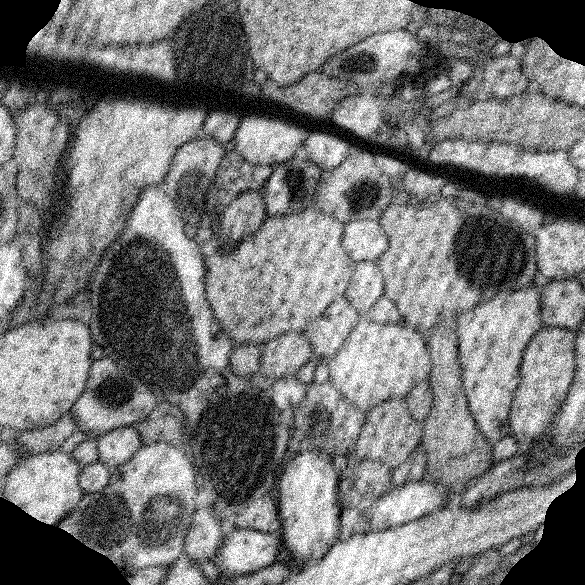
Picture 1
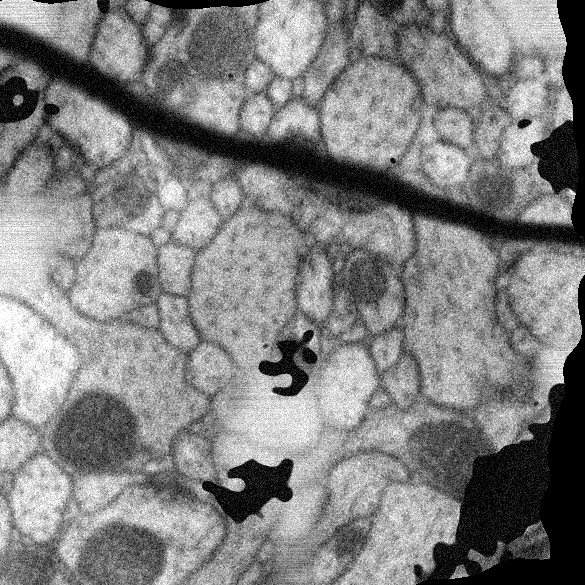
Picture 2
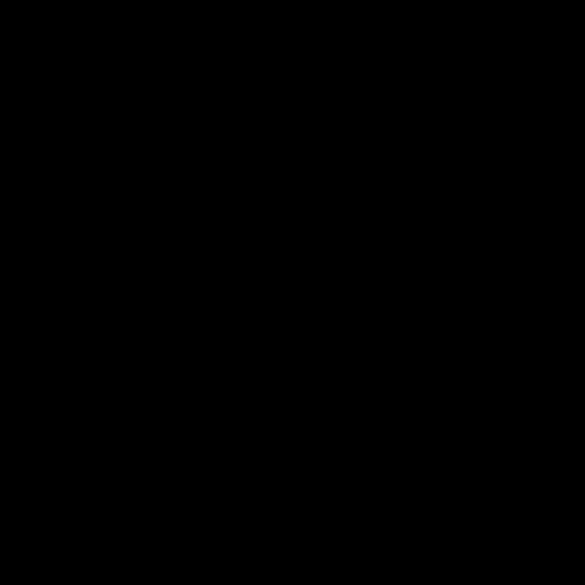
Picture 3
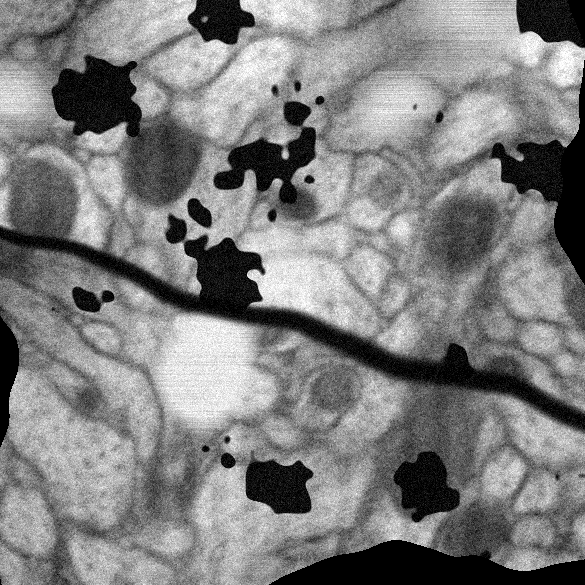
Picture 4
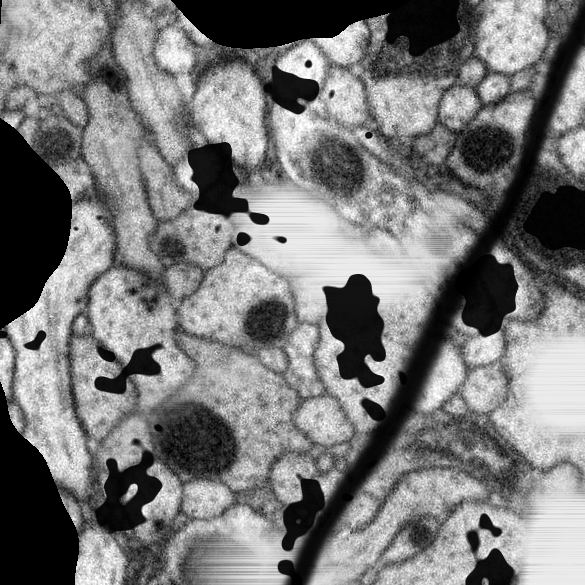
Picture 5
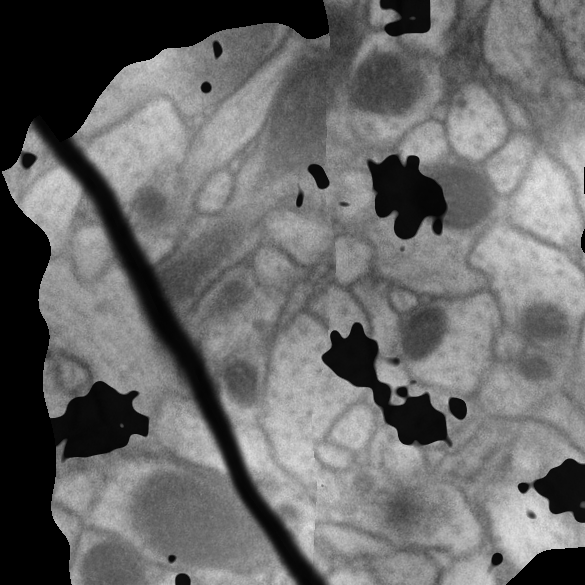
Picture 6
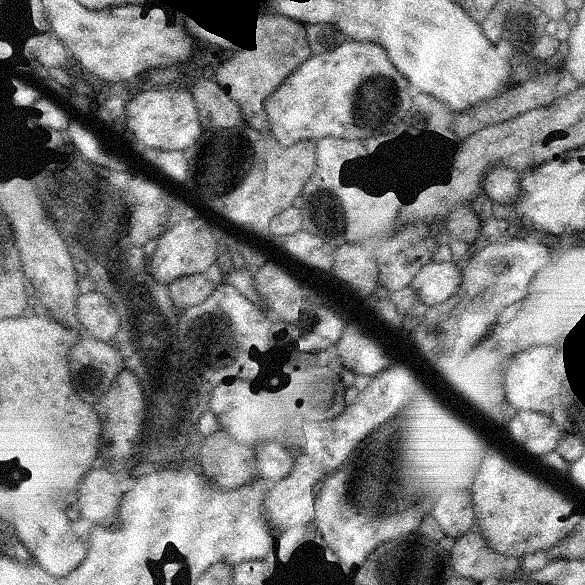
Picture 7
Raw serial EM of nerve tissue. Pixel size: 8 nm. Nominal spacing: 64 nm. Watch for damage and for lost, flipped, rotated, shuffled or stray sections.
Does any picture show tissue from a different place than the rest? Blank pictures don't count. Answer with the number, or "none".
none

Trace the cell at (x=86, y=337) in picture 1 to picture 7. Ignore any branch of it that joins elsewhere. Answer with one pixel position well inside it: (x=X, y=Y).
(x=526, y=497)

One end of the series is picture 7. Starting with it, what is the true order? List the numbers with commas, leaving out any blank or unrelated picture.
7, 6, 5, 4, 2, 1

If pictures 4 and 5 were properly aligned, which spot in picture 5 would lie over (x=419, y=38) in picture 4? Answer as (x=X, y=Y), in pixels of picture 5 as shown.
(x=134, y=160)

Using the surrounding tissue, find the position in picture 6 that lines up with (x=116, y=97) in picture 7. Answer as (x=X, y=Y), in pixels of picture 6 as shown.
(x=472, y=71)

